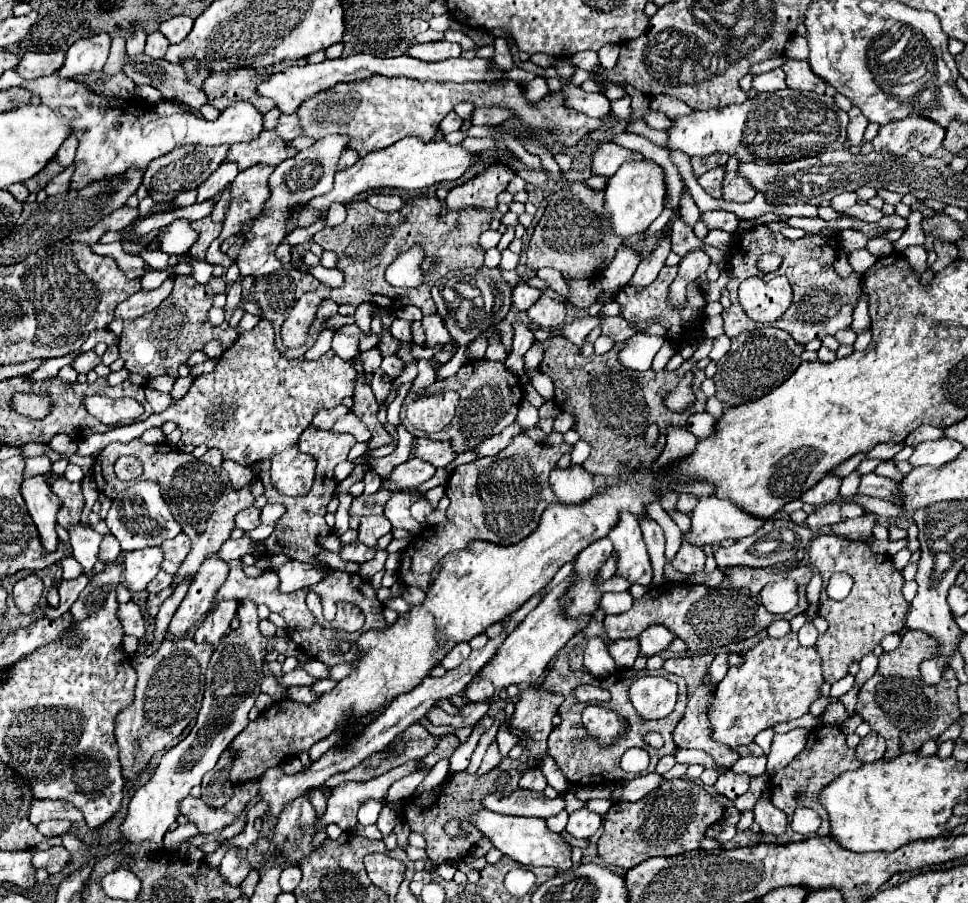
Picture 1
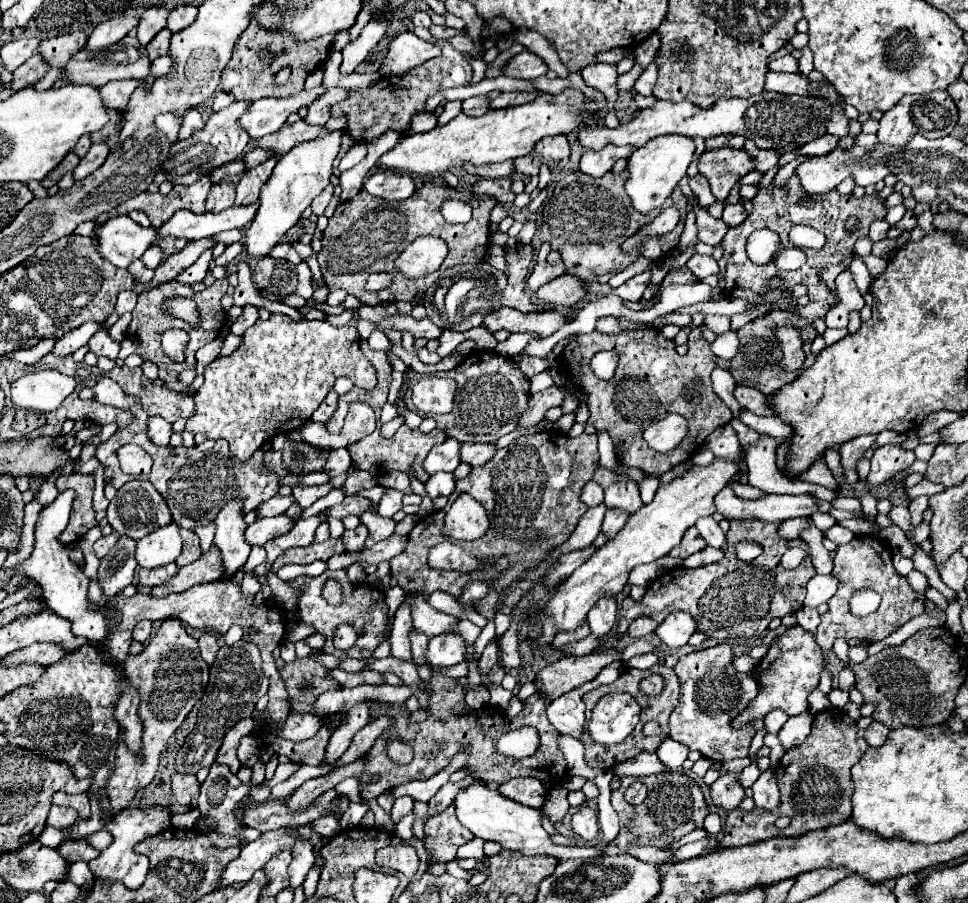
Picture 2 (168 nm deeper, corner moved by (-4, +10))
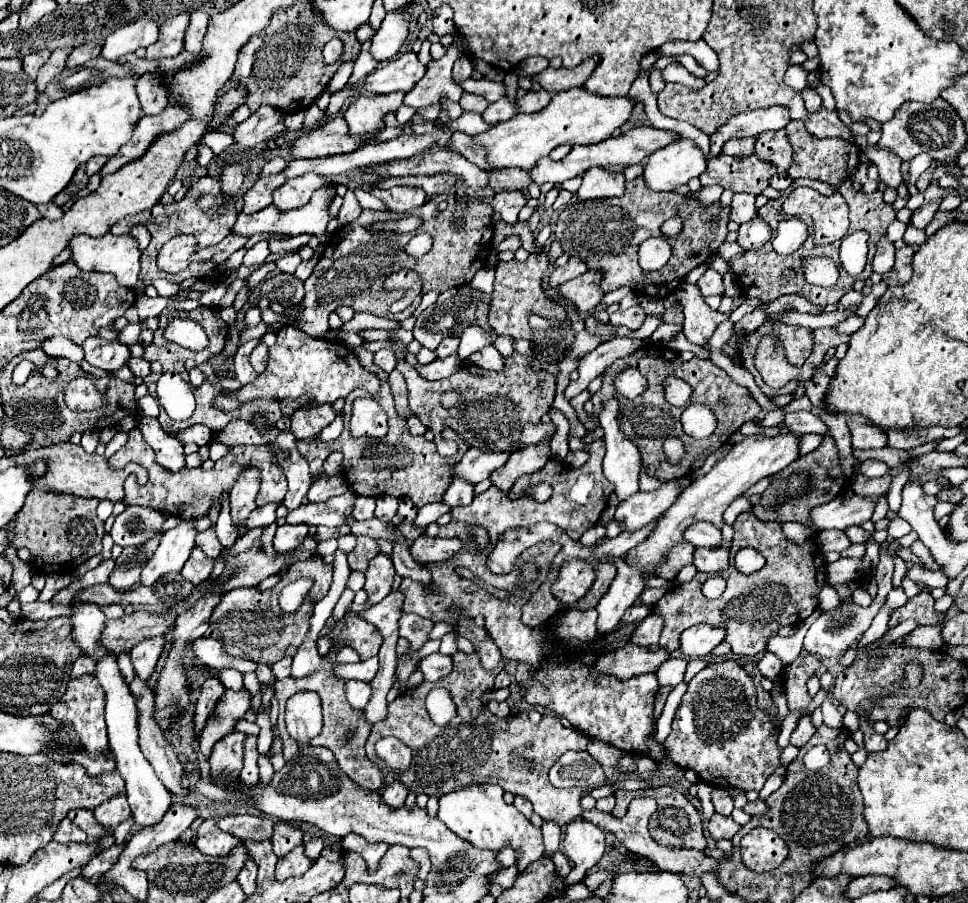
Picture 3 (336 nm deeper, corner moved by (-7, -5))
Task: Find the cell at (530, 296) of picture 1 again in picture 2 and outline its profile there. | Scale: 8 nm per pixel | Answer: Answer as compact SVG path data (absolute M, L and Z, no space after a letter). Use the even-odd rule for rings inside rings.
M562 260L556 262L556 264L548 264L548 262L536 264L536 266L534 266L534 272L532 272L530 278L528 278L528 288L530 288L530 290L538 290L538 288L544 286L546 282L550 282L550 280L562 276L564 272L566 272L566 268L564 268Z

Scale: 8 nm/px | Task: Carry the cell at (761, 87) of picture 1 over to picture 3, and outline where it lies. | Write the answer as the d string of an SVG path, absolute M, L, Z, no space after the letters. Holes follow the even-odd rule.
M793 65L793 67L789 67L787 73L785 73L785 85L791 87L793 91L801 91L801 89L807 87L805 77L807 77L807 71L805 71L801 65Z

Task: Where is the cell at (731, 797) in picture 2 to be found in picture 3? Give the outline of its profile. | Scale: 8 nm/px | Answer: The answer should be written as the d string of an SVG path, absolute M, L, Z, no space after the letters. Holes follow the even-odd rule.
M715 813L715 815L709 819L707 829L709 829L711 837L713 837L715 841L719 841L719 839L733 839L733 835L741 829L741 825L735 823L733 817L725 817L725 815L721 815L721 813Z

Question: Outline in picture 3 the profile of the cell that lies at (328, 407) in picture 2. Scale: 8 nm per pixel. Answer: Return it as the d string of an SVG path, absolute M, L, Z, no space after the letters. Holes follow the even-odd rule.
M329 403L323 407L315 407L313 411L297 409L291 415L291 433L297 439L315 439L321 433L321 429L325 429L335 417L337 411Z

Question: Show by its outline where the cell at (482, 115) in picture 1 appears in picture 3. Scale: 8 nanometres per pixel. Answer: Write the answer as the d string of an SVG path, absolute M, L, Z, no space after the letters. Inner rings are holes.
M537 91L537 93L527 93L523 99L517 99L517 113L535 113L541 111L547 103L551 101L551 93L547 91Z

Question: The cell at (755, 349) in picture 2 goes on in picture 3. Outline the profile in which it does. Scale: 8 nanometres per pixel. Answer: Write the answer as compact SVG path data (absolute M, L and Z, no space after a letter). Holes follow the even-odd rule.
M817 329L817 331L811 331L813 335L813 353L811 353L811 373L809 373L809 381L813 379L813 375L817 373L819 365L823 363L823 357L827 353L827 349L831 345L839 345L839 343L845 343L849 341L849 335L837 335L835 329Z

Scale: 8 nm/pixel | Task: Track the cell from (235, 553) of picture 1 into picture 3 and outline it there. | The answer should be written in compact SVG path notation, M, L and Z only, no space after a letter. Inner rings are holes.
M281 525L281 527L277 527L275 539L273 539L273 549L277 553L287 553L287 551L295 549L297 545L303 543L307 531L309 529L305 525Z

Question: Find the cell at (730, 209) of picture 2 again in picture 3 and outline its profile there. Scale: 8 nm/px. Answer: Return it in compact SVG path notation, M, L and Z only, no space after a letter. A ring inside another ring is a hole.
M753 217L751 221L739 225L737 235L739 235L737 243L741 249L745 249L745 251L747 249L759 249L771 239L771 227L763 219Z

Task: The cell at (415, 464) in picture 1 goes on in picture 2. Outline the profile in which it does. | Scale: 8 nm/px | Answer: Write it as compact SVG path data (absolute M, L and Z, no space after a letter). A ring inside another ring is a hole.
M448 438L446 442L434 446L424 462L426 472L428 474L436 474L440 470L454 472L456 466L460 464L460 448L462 448L462 442L458 442L456 438Z

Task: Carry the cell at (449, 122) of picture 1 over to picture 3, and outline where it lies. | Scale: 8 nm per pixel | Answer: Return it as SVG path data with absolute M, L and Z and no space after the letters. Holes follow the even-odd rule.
M503 97L495 103L489 103L489 107L481 113L481 117L487 125L497 125L499 121L505 121L513 115L515 115L515 101L509 101L507 97Z

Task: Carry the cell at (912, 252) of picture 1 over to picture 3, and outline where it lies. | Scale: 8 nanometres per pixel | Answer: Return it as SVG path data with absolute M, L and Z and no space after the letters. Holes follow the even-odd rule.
M907 225L907 231L905 231L905 235L903 235L903 241L905 241L907 245L919 247L919 245L923 245L923 243L927 241L927 237L925 237L925 231L915 229L913 225Z

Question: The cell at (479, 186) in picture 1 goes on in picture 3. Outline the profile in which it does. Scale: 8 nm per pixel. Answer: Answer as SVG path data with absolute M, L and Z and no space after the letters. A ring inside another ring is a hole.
M501 191L491 201L493 209L499 211L501 219L507 223L517 223L517 215L525 203L527 199L521 191Z

